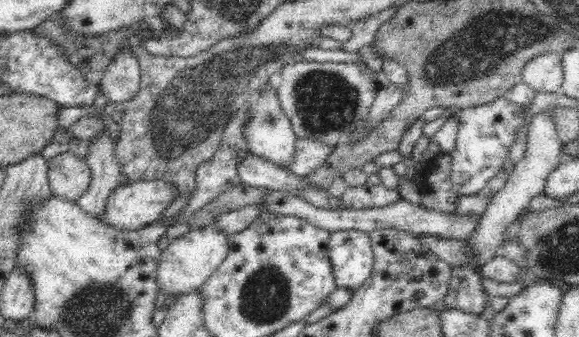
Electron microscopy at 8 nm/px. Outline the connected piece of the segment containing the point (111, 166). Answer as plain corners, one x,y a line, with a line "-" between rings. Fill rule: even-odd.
108,126
96,138
88,139
84,161
90,168
91,181
88,190
76,200
76,204
96,218
104,213
109,194
122,181
115,156
115,141

